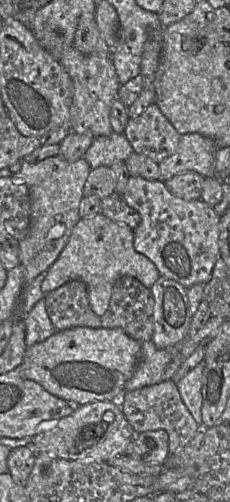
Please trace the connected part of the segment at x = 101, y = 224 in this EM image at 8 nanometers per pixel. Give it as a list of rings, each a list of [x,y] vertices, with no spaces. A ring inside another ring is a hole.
[[[102,213],[80,218],[57,260],[47,270],[41,284],[43,294],[48,294],[71,280],[81,280],[88,288],[89,304],[97,316],[103,316],[110,304],[115,282],[124,276],[136,278],[151,289],[161,277],[157,267],[134,248],[134,230],[117,223]]]

